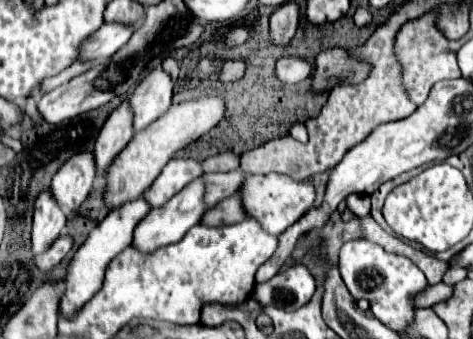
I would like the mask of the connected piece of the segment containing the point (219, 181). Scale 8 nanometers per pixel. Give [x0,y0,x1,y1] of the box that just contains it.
[203,168,245,206]

